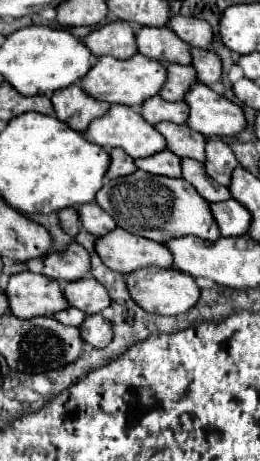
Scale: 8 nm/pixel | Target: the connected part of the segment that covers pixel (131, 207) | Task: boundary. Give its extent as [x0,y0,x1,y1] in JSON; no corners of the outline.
[96,171,220,243]

